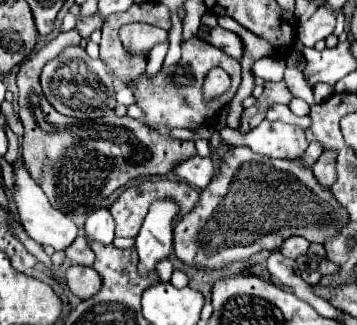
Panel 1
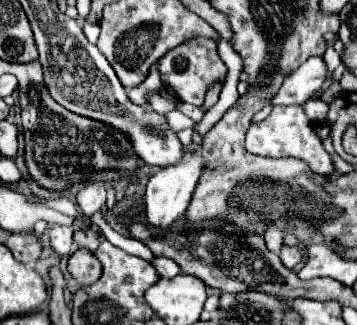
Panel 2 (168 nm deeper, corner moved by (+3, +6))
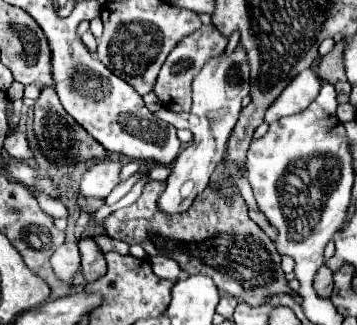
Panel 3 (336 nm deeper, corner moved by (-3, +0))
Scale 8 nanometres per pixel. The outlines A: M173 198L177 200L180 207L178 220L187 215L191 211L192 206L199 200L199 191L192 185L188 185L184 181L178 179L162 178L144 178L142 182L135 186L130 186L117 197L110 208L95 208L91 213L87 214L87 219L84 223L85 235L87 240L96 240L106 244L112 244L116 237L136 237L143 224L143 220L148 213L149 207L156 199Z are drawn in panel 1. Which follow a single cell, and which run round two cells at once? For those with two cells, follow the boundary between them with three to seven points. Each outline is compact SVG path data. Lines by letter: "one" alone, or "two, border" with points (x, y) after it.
A: two, border (109, 208), (108, 211), (113, 221), (114, 237)

